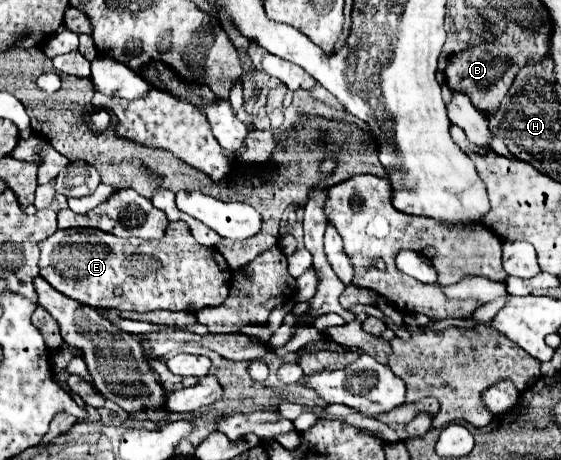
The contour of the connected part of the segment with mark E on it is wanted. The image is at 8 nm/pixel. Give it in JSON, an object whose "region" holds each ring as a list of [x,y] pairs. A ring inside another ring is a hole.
{"region":[[[170,222],[166,236],[162,240],[142,240],[142,238],[118,238],[102,230],[58,230],[40,244],[40,276],[62,294],[72,300],[84,302],[94,308],[116,308],[116,310],[172,310],[194,314],[202,308],[220,306],[232,284],[232,268],[226,264],[222,254],[214,248],[196,244],[194,236],[184,222]],[[120,288],[122,294],[116,296],[114,290]]]}

